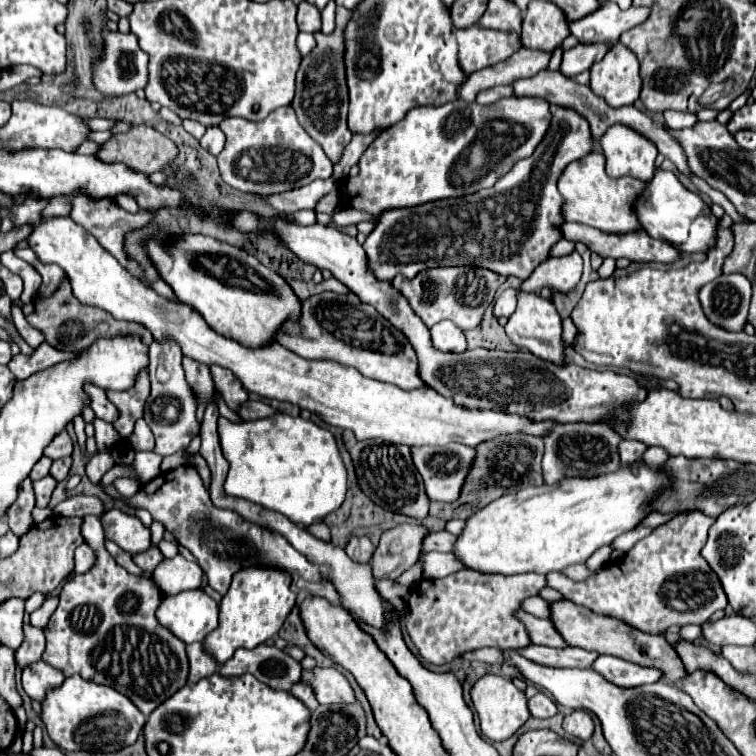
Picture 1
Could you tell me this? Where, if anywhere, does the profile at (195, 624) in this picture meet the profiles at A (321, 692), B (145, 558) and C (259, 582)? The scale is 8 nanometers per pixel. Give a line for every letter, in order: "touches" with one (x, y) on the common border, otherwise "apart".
A: apart
B: apart
C: touches (217, 621)

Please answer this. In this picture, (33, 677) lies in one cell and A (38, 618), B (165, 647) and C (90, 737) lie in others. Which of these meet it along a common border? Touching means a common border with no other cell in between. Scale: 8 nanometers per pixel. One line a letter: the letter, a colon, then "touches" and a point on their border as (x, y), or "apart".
A: apart
B: touches (54, 667)
C: touches (51, 687)

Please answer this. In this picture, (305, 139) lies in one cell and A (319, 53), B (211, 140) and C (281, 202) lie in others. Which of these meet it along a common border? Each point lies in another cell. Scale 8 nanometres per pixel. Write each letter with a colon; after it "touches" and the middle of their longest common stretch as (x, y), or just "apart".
A: touches (310, 135)
B: touches (225, 140)
C: touches (295, 187)

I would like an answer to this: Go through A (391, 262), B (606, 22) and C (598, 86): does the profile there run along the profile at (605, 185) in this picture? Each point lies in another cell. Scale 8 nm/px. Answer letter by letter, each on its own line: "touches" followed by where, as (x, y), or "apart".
A: touches (559, 176)
B: apart
C: apart

